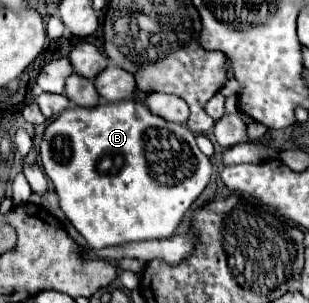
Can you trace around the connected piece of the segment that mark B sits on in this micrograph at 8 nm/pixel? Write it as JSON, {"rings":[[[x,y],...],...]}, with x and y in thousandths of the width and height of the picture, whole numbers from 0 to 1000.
{"rings":[[[437,333],[340,340],[294,360],[210,360],[146,426],[126,512],[139,558],[191,644],[204,703],[301,828],[469,789],[553,782],[683,591],[683,531],[638,485],[631,446],[599,413],[540,406]]]}

